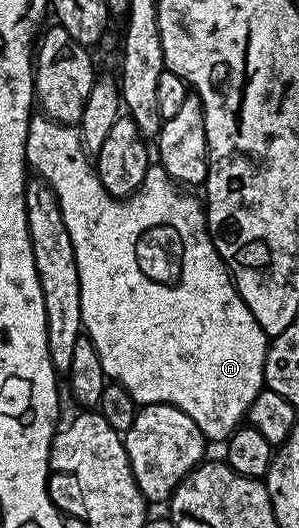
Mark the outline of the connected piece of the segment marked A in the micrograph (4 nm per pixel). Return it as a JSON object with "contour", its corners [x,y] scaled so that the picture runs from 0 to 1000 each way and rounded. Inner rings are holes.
{"contour":[[[117,218],[107,220],[104,231],[97,233],[97,248],[90,250],[90,261],[84,263],[84,294],[90,295],[90,316],[107,330],[127,331],[144,345],[151,345],[177,362],[177,369],[191,377],[197,386],[197,398],[204,407],[217,415],[217,438],[231,438],[231,453],[244,453],[244,483],[258,491],[258,521],[264,523],[264,542],[271,544],[271,604],[278,606],[274,629],[288,636],[304,640],[311,657],[324,665],[324,672],[338,680],[338,695],[351,703],[351,710],[388,729],[411,731],[415,741],[438,750],[441,758],[452,761],[455,769],[475,771],[482,767],[575,767],[592,771],[605,778],[619,778],[619,786],[632,786],[632,794],[645,794],[645,801],[659,801],[659,809],[676,816],[682,830],[696,837],[732,835],[732,839],[756,837],[759,830],[786,818],[789,813],[803,811],[816,803],[826,780],[839,777],[839,765],[860,756],[860,748],[880,739],[880,705],[886,703],[886,672],[893,670],[893,657],[900,652],[900,640],[890,627],[870,619],[860,612],[860,604],[846,604],[846,589],[833,589],[833,581],[819,574],[819,566],[806,566],[806,559],[793,551],[786,542],[786,532],[773,525],[773,517],[759,509],[759,500],[739,491],[739,483],[726,475],[726,468],[712,468],[712,453],[699,443],[692,443],[692,407],[682,390],[652,373],[635,373],[635,364],[615,362],[589,347],[572,333],[545,322],[542,313],[518,309],[502,314],[485,331],[485,339],[472,347],[472,354],[455,366],[441,366],[435,373],[415,377],[405,373],[381,373],[365,369],[365,362],[351,362],[351,354],[338,347],[328,328],[318,324],[318,316],[308,299],[298,295],[294,288],[278,277],[278,265],[268,259],[268,246],[261,242],[231,237],[201,237],[197,231],[171,227],[167,222],[154,218]]]}

